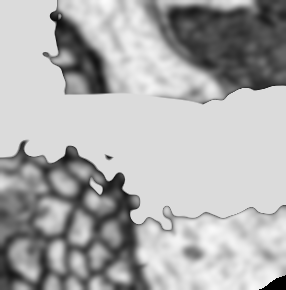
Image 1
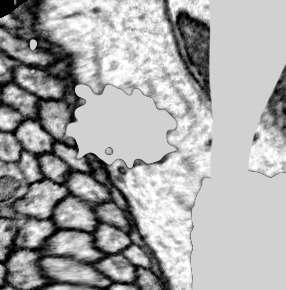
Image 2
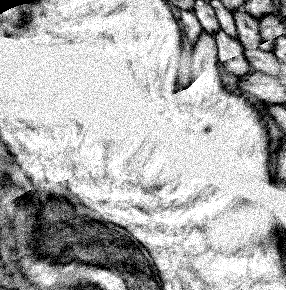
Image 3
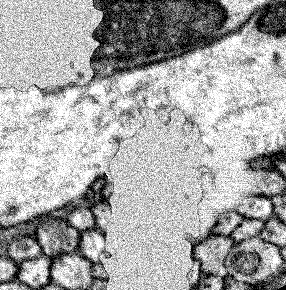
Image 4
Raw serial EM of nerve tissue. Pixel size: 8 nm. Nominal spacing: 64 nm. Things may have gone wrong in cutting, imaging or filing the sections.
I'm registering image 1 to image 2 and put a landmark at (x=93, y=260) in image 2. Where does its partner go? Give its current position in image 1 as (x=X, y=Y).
(x=79, y=279)

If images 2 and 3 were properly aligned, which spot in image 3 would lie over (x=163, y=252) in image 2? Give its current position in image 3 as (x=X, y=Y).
(x=160, y=26)

